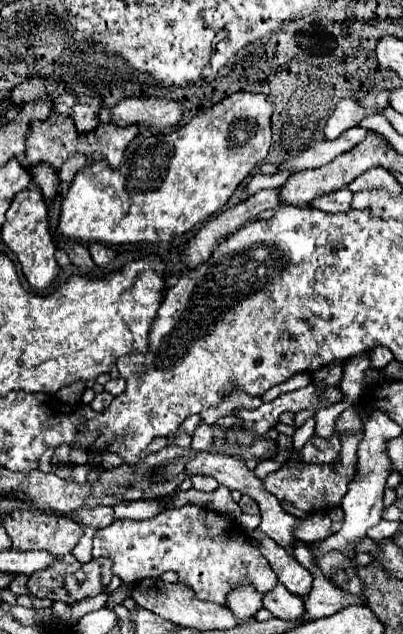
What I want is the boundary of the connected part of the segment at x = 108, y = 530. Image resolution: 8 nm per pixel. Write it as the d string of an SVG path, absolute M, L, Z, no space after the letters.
M187 505L171 511L163 511L151 519L117 519L113 525L103 527L93 537L93 557L109 557L113 559L113 573L119 575L123 581L137 583L145 577L159 577L165 571L179 573L179 581L189 585L195 595L201 601L221 603L225 601L227 593L233 585L237 585L243 579L249 579L261 593L267 593L275 587L277 577L273 569L267 565L267 559L247 543L245 531L239 531L239 525L235 521L225 519L221 513L199 509L197 505Z

